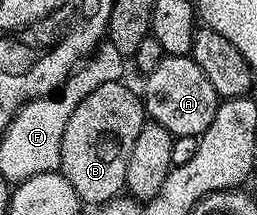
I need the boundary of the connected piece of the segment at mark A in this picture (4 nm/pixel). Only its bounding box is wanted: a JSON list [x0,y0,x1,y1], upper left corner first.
[142,55,221,138]

